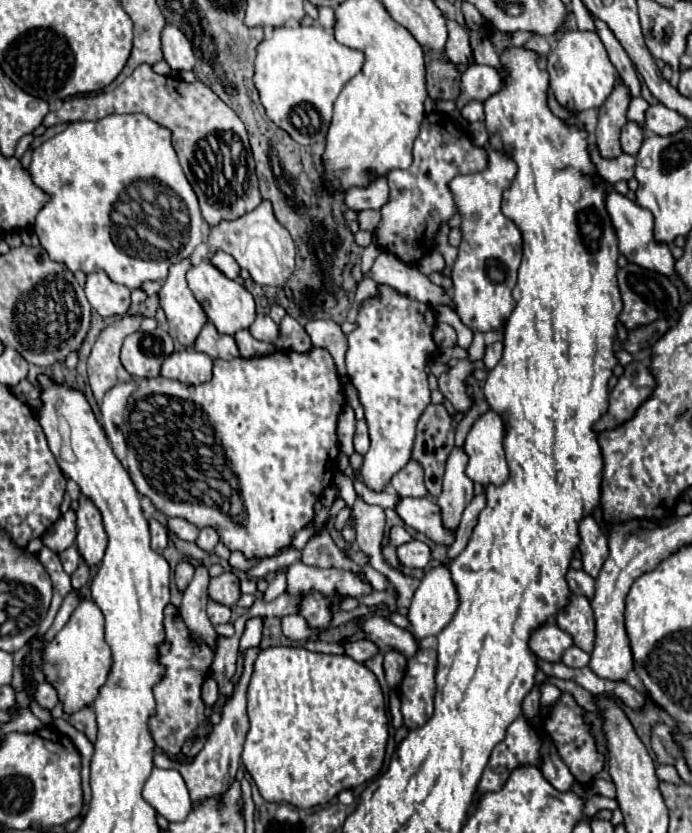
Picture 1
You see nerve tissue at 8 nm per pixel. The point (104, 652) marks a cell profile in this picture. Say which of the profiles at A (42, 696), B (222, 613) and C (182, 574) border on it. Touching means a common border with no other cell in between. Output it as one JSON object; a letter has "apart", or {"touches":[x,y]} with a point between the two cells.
{"A":{"touches":[48,682]},"B":"apart","C":"apart"}

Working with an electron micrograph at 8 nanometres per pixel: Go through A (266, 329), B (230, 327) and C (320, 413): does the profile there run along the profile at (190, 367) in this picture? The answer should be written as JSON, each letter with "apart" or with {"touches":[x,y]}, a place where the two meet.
{"A":"apart","B":"apart","C":{"touches":[187,383]}}

